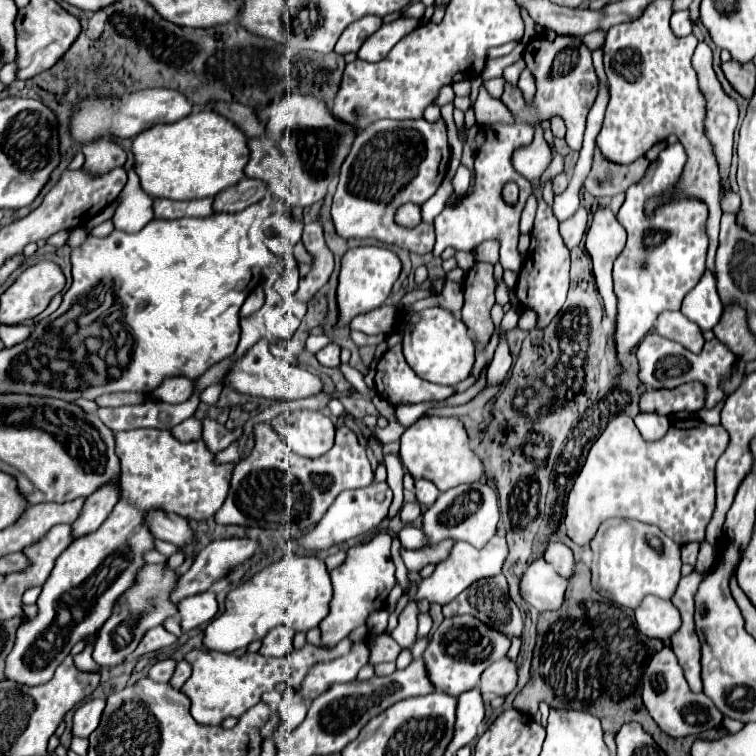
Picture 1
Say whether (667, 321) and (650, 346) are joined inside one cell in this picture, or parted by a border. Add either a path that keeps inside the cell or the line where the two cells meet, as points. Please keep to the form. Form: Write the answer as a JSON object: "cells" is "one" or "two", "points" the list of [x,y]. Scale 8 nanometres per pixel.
{"cells":"two","points":[[653,332],[668,340],[672,340],[672,342],[681,344],[690,352],[696,354],[703,350],[705,342]]}

